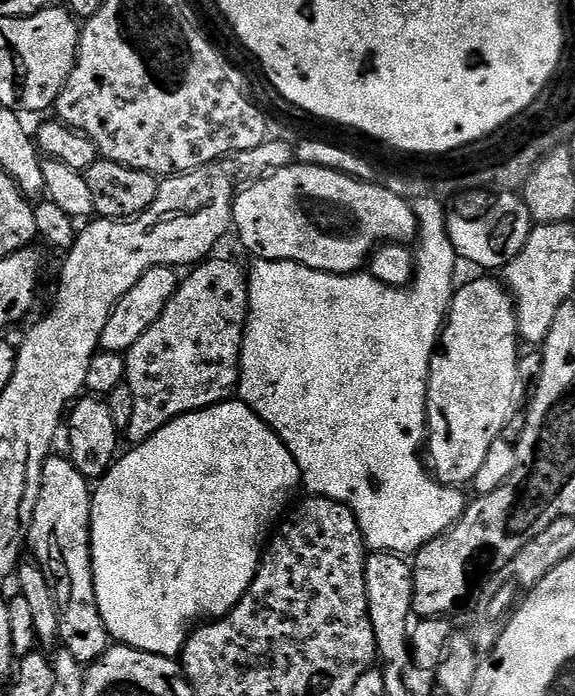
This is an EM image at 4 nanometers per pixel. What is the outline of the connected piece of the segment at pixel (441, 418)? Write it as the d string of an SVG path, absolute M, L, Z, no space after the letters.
M472 280L453 291L440 339L432 353L432 364L428 367L426 452L428 448L432 455L435 479L449 486L464 486L475 478L491 444L501 439L503 432L500 431L507 426L512 412L512 399L520 380L520 368L516 365L518 313L509 289L501 281L500 284L496 280Z

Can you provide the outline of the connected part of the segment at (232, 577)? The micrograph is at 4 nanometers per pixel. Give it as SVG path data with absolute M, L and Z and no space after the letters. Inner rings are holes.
M229 398L219 404L211 404L210 407L197 412L187 412L185 416L180 416L177 420L172 420L166 426L162 426L162 430L158 430L149 440L135 445L131 449L133 452L128 452L125 456L123 453L112 467L99 477L97 484L100 485L97 488L95 485L92 492L92 526L90 529L92 534L90 545L92 550L92 587L90 591L94 597L94 608L98 613L99 623L113 641L143 652L153 652L159 656L179 657L184 650L184 643L188 641L190 629L201 622L219 620L221 616L228 615L238 601L244 597L250 582L256 577L262 555L260 531L268 527L271 529L273 527L272 519L276 515L279 517L289 507L288 495L295 490L296 484L298 488L301 478L290 450L276 437L276 433L260 419L255 407L249 406L247 403L244 404L239 404L235 398Z

